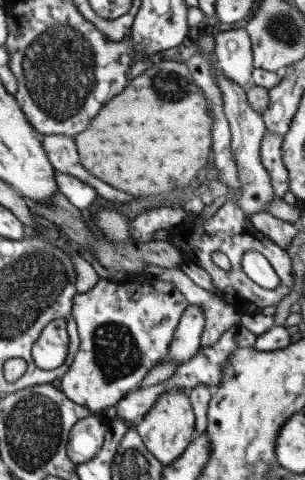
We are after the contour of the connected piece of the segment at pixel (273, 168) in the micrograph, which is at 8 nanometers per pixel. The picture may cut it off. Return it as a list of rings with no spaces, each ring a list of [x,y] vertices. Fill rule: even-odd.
[[[265,131],[259,146],[260,163],[270,175],[270,185],[276,198],[282,198],[288,190],[287,170],[281,161],[281,144],[283,136],[272,131]]]

